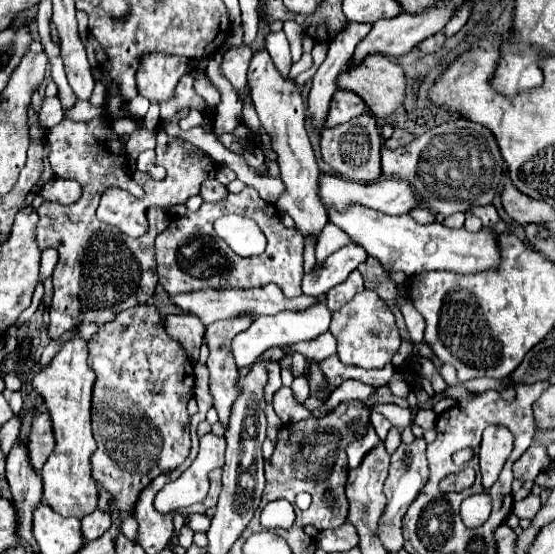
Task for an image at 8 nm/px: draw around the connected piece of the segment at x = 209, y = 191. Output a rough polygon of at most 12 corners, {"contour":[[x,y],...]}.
{"contour":[[219,181],[201,185],[203,201],[217,203],[229,195]]}

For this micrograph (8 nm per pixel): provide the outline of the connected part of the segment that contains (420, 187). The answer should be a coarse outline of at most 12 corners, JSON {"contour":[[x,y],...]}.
{"contour":[[457,117],[381,151],[435,213],[493,201],[503,155]]}

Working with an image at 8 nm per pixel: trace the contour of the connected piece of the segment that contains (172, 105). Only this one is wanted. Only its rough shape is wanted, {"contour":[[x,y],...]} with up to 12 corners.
{"contour":[[185,73],[177,95],[161,105],[161,119],[175,117],[181,109],[203,111],[209,119],[215,109],[195,91],[195,73]]}

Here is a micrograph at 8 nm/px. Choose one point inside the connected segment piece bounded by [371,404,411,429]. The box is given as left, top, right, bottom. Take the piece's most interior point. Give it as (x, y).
(397, 415)

